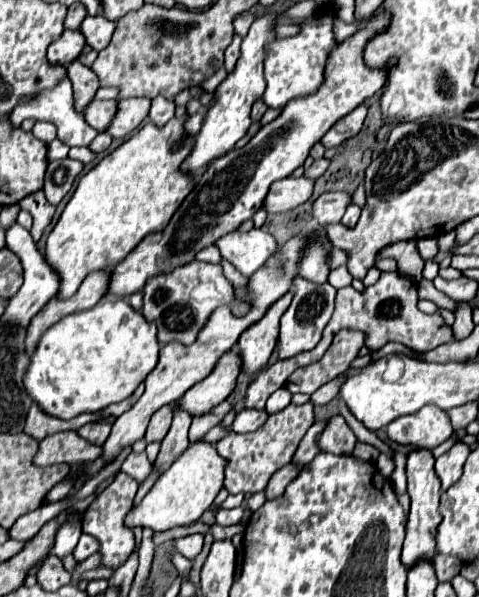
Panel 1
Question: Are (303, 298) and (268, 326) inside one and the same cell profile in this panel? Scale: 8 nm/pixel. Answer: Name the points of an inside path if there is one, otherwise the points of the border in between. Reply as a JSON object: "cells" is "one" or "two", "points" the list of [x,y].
{"cells":"two","points":[[277,347],[282,316],[290,307],[294,297],[294,291],[291,289]]}

